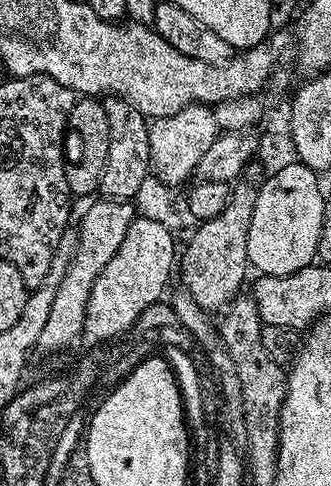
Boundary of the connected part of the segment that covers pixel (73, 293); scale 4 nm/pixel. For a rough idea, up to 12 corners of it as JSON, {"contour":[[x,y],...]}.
{"contour":[[94,199],[36,346],[83,336],[88,299],[134,222],[130,201]]}

